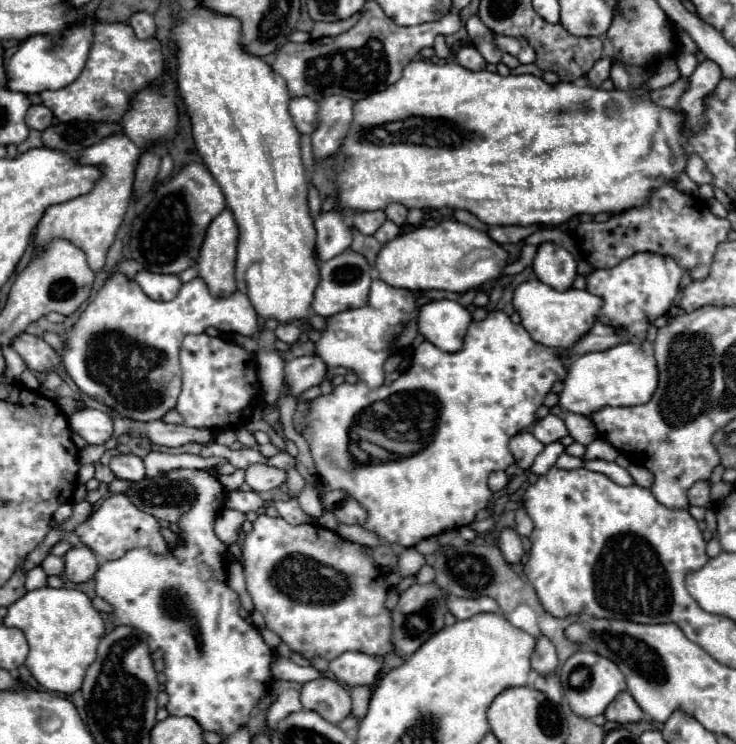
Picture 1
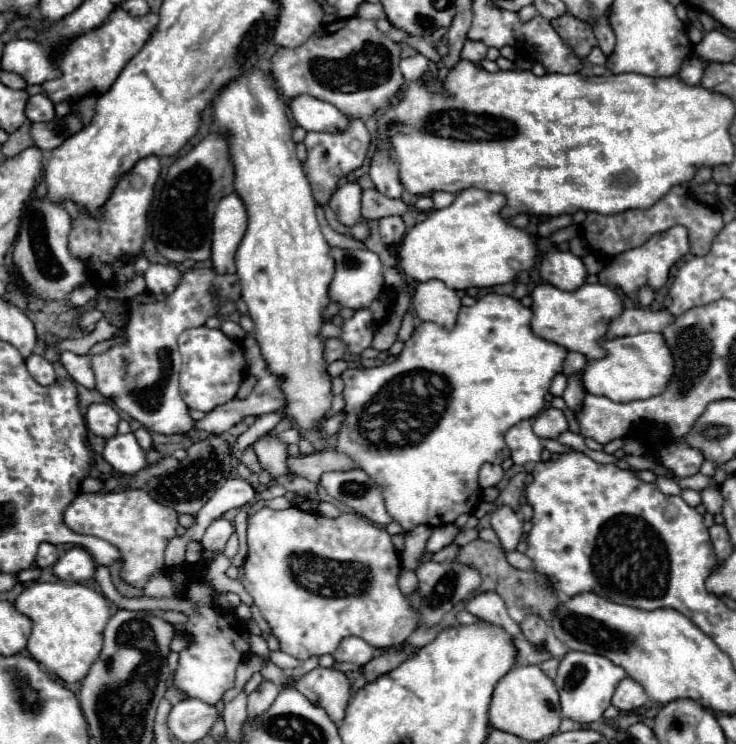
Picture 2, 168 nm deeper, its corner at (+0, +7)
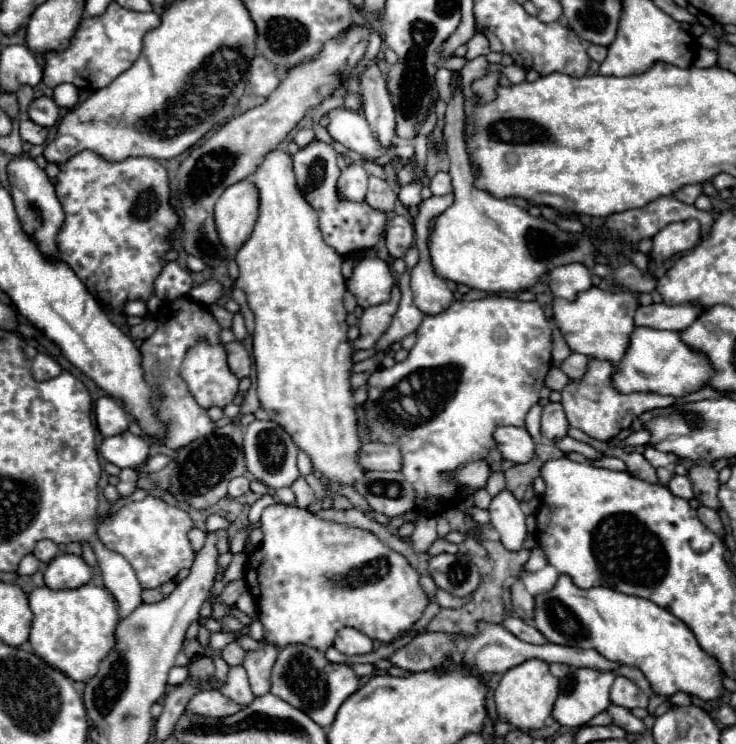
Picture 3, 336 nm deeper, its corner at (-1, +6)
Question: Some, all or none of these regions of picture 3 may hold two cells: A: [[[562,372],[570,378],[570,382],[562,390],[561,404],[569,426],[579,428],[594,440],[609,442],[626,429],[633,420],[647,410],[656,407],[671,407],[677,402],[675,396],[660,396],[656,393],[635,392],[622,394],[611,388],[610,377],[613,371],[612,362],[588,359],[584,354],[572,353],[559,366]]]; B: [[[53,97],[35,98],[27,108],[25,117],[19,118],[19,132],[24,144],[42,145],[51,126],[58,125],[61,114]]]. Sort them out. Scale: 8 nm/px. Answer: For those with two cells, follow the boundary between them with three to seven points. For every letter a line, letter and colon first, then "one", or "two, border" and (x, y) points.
A: two, border (589, 359), (580, 381), (577, 383), (571, 381)
B: two, border (25, 117), (37, 123), (48, 129)

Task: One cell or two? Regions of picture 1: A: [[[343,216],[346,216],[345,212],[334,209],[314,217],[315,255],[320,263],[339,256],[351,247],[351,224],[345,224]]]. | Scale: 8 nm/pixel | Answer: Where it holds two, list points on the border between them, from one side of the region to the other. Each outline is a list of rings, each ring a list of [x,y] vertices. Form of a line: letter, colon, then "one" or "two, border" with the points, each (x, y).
A: one

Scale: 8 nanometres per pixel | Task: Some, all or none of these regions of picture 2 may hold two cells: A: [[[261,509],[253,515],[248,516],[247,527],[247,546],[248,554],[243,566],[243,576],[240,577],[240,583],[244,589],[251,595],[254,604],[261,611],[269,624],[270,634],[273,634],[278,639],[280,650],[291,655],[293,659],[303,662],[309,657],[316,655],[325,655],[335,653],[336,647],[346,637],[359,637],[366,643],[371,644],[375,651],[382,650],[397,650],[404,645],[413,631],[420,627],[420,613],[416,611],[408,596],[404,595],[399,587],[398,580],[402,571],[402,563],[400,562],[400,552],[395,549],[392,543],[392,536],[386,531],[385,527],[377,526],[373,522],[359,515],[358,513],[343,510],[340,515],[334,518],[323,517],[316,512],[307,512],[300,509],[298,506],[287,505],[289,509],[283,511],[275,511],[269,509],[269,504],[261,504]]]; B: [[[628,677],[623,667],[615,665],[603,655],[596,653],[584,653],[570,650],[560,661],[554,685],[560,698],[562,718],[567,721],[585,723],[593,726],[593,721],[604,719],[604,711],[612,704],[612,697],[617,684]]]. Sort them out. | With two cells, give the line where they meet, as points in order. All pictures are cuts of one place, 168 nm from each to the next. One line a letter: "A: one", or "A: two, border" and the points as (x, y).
A: one
B: one

